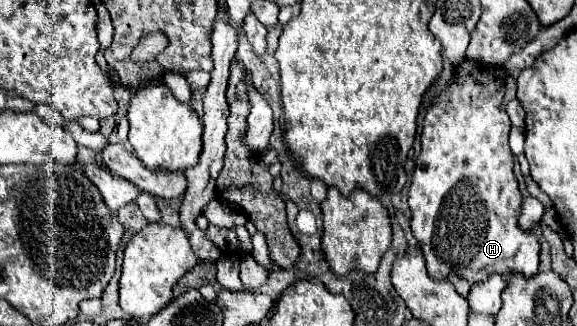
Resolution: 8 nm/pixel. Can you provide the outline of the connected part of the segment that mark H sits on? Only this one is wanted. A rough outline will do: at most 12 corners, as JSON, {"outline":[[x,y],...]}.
{"outline":[[464,60],[408,204],[432,280],[538,274],[504,80]]}

